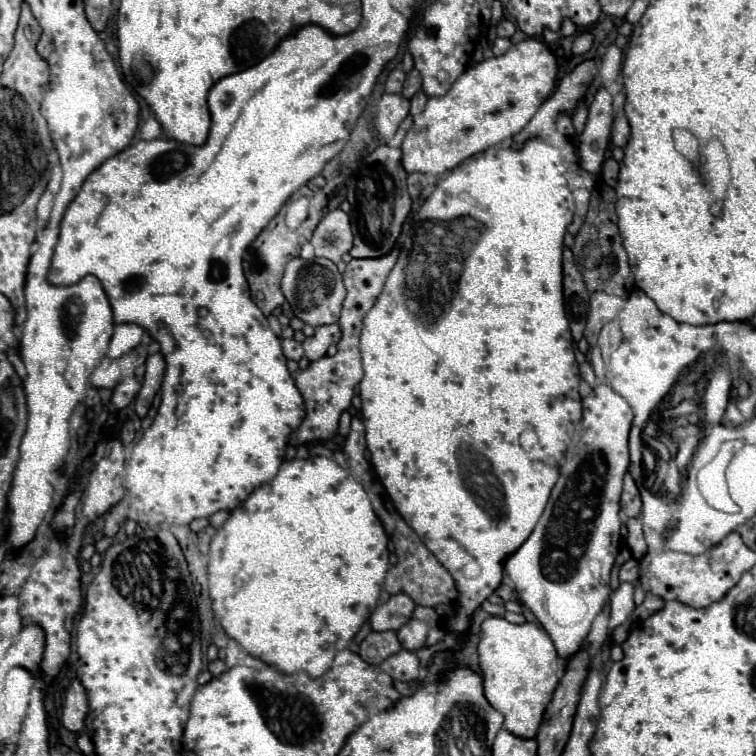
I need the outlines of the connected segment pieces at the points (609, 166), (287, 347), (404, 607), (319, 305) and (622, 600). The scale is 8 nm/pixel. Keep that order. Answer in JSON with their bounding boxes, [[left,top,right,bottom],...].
[[602,158,618,186],[282,340,304,360],[370,594,414,632],[282,258,346,326],[610,582,636,628]]

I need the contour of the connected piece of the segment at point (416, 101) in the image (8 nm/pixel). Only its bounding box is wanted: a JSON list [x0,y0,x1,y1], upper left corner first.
[410,90,428,116]

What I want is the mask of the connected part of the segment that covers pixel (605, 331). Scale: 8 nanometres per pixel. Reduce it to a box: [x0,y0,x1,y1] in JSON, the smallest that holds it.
[598,320,624,362]

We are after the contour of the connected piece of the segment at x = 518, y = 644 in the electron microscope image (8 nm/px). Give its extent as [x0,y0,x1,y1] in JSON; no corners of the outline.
[478,616,560,738]

